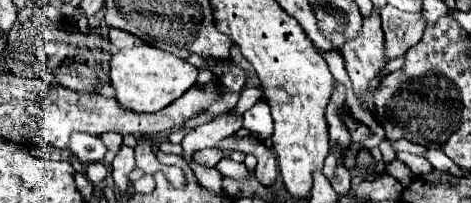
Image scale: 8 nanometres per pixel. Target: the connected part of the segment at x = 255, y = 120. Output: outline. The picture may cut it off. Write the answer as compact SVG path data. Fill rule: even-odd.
M256 102L248 112L244 112L244 122L242 128L246 128L248 132L252 132L254 136L258 136L260 140L266 140L272 136L272 116L270 116L270 106L266 102Z

